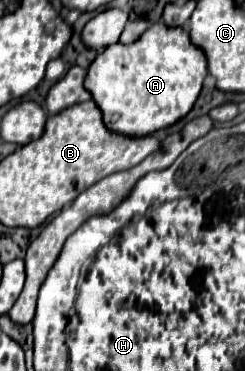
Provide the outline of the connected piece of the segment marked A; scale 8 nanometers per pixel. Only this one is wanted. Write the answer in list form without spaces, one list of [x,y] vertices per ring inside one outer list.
[[[163,22],[151,24],[133,44],[113,44],[103,48],[85,76],[85,88],[91,92],[95,104],[103,112],[103,122],[109,130],[127,136],[145,136],[163,130],[183,118],[195,104],[203,80],[207,76],[207,56],[195,46],[185,28],[171,28]]]

